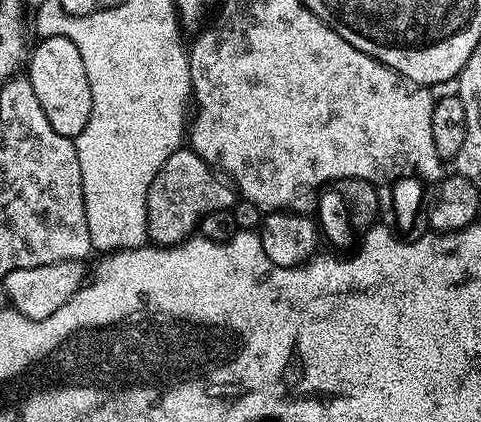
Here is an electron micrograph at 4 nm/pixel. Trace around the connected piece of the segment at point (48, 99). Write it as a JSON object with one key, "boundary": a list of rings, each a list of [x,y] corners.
{"boundary":[[[63,36],[42,37],[40,41],[38,46],[36,43],[32,47],[27,59],[29,83],[31,88],[35,88],[35,96],[51,128],[55,128],[59,136],[76,140],[83,128],[87,128],[87,120],[91,120],[91,84],[87,84],[87,68],[83,68],[83,56],[79,56],[79,48],[75,48],[75,44]]]}

